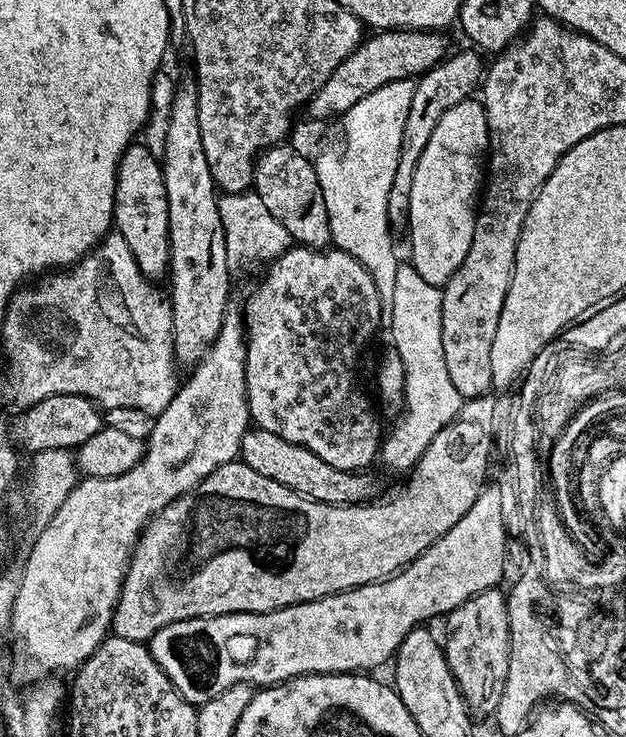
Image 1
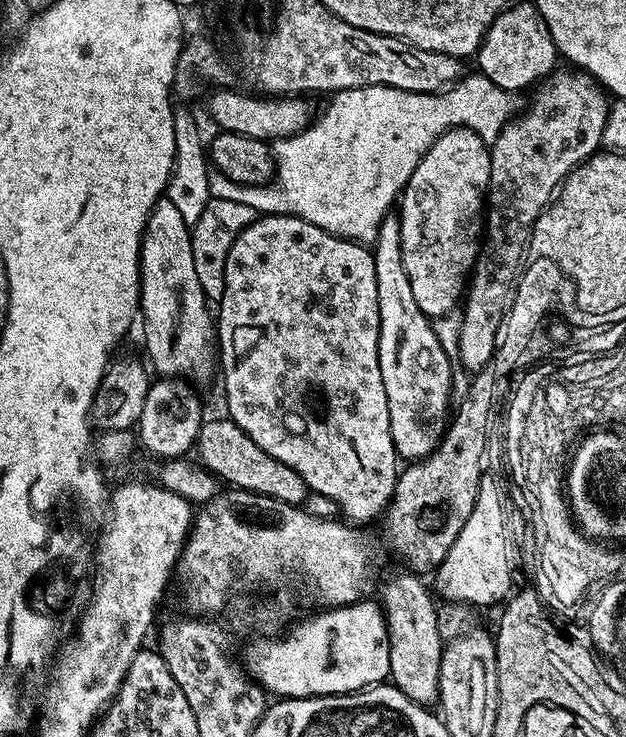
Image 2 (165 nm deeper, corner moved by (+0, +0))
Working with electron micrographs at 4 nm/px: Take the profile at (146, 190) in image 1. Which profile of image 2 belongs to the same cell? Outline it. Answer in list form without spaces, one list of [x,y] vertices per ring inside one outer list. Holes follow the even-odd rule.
[[[162,198],[148,215],[144,238],[140,241],[140,306],[139,315],[144,316],[144,344],[148,347],[151,367],[160,371],[164,378],[189,378],[200,376],[214,368],[214,316],[204,305],[206,295],[199,282],[194,264],[192,229],[182,220],[181,211],[167,198]]]

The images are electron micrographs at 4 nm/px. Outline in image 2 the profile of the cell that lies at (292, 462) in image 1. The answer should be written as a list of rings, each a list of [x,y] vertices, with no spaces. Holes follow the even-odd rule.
[[[208,418],[200,425],[200,434],[194,445],[195,455],[200,455],[199,463],[223,483],[225,480],[225,485],[257,492],[283,504],[303,505],[310,493],[308,483],[297,472],[290,470],[290,466],[270,458],[270,454],[266,454],[266,450],[262,450],[262,446],[258,446],[258,442],[254,442],[254,438],[250,438],[250,434],[243,432],[233,420],[223,419]]]

